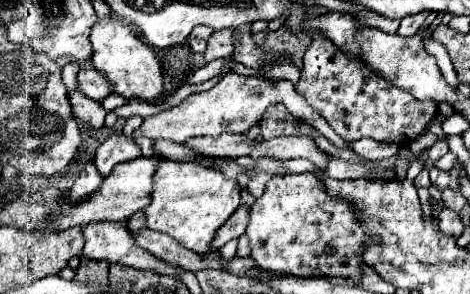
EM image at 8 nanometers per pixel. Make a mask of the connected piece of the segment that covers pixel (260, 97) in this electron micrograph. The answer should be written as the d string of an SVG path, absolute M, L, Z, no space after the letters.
M228 71L212 89L202 91L202 93L194 93L194 95L186 97L180 105L176 105L172 109L166 109L158 115L146 117L142 127L136 131L136 135L150 137L152 141L170 139L170 141L182 143L182 141L186 141L190 137L198 137L198 135L218 137L224 131L226 133L246 133L250 127L258 125L258 121L262 119L264 111L270 105L278 105L278 103L282 103L298 119L304 119L314 129L318 129L334 147L352 151L352 147L344 139L340 139L340 135L336 135L332 131L332 127L322 119L322 115L318 115L318 111L312 111L312 107L308 107L300 95L290 95L290 81L246 77L246 75L238 75L234 71Z

